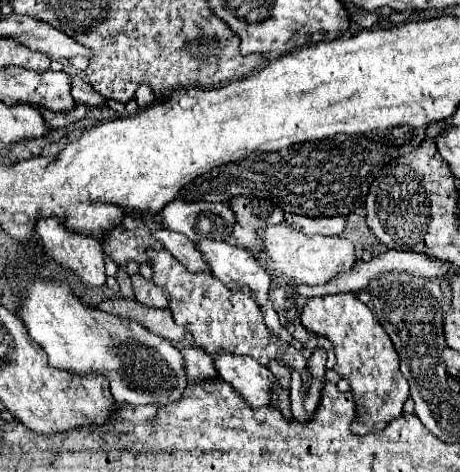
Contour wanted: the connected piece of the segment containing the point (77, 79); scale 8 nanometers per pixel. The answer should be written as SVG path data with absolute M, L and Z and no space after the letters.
M71 76L71 96L85 106L99 106L105 102L105 98L99 96L81 76Z

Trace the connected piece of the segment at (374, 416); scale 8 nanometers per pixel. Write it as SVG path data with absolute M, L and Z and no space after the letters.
M325 294L309 298L301 314L301 324L311 332L327 336L335 346L335 372L349 380L351 392L357 400L359 418L353 424L355 434L385 430L391 420L403 414L403 404L409 398L409 384L399 372L399 356L373 312L355 294Z

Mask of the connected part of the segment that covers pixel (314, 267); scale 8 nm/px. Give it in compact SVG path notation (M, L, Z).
M285 222L267 226L259 234L265 242L265 252L257 258L259 264L269 270L271 276L287 276L297 284L327 284L339 274L351 272L357 262L355 244L341 236L303 236L299 230L287 226Z

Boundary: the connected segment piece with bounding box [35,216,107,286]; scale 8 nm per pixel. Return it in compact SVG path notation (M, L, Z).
M53 216L53 218L39 218L35 222L35 238L39 240L39 244L45 248L47 256L51 256L53 260L57 260L59 264L63 264L67 270L75 272L85 286L103 286L105 284L105 266L103 266L103 248L101 242L91 236L91 234L81 234L81 232L73 232L69 230L61 218Z

